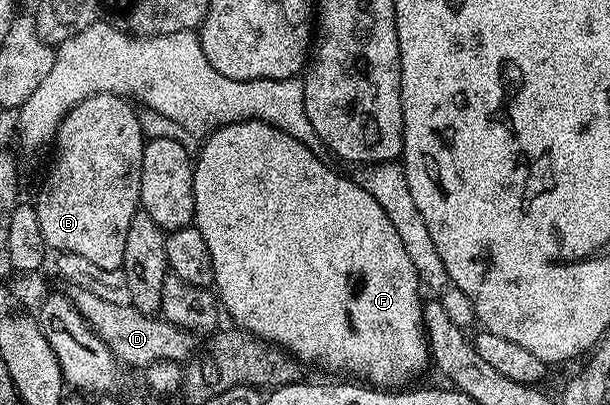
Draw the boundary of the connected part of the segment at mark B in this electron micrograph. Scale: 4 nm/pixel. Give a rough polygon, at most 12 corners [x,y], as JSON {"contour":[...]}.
{"contour":[[119,94],[64,116],[32,202],[51,251],[121,267],[148,141]]}

